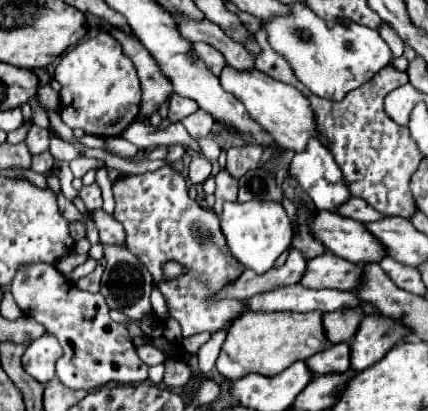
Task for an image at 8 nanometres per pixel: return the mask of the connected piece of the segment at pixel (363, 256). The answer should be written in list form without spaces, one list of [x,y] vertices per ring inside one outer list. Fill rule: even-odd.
[[[320,211],[310,227],[312,235],[316,235],[316,239],[320,239],[334,255],[352,263],[380,263],[380,259],[388,255],[386,247],[366,229],[364,223],[338,213]]]

